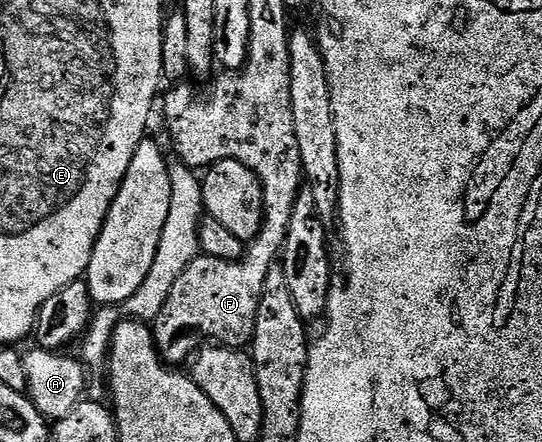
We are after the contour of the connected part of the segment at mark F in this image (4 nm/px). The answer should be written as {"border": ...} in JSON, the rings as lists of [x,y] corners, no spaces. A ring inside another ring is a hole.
{"border":[[[197,257],[175,284],[166,308],[153,329],[159,345],[165,346],[170,338],[175,338],[168,344],[167,359],[171,363],[182,364],[178,362],[184,361],[191,353],[192,356],[207,340],[235,348],[247,347],[254,339],[258,310],[268,290],[266,277],[271,270],[271,266],[241,266],[238,261]]]}

